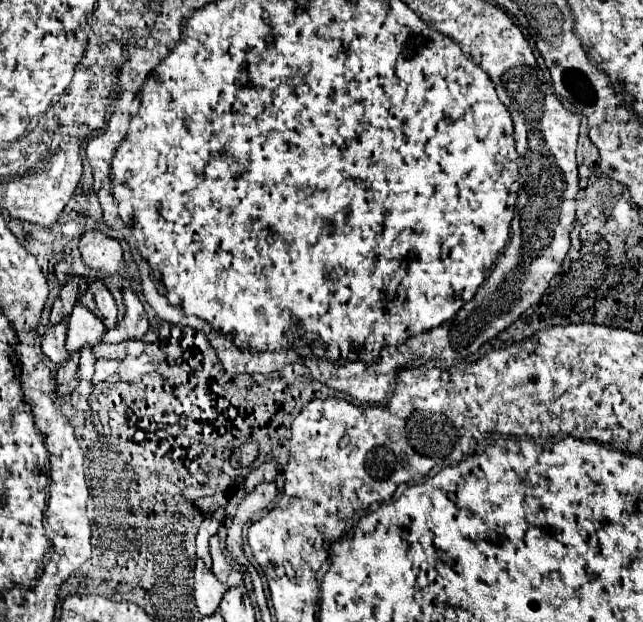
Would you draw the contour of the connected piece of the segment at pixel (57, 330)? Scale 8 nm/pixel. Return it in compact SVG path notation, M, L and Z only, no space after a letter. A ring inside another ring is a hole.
M63 319L59 325L51 325L45 339L41 341L43 353L57 365L61 367L67 359L69 353L65 349L65 339L67 339L67 319Z

